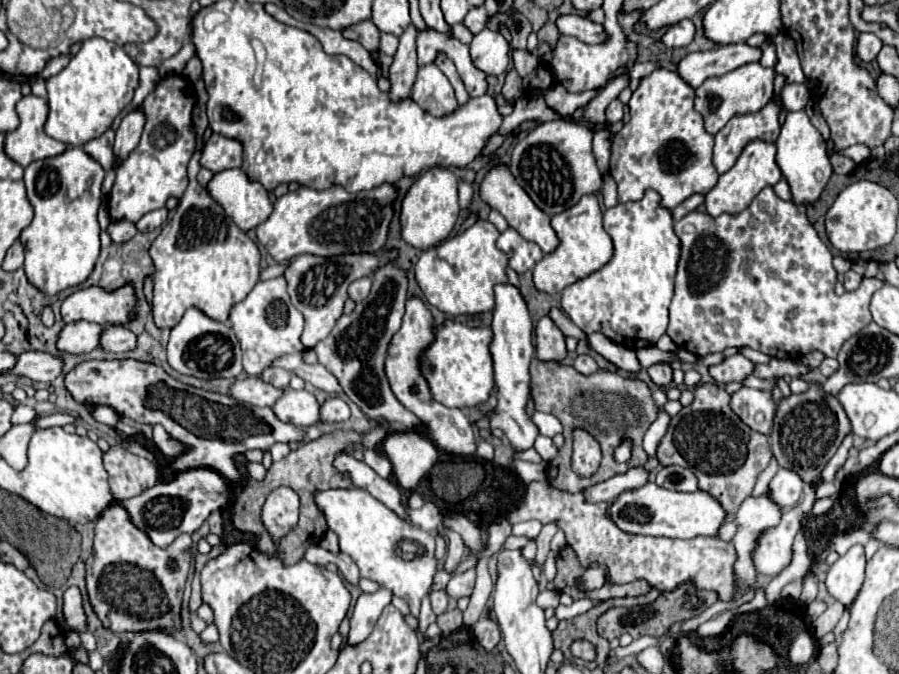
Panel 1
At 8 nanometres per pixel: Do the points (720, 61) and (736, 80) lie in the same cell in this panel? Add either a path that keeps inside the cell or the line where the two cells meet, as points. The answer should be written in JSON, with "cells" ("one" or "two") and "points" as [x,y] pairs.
{"cells":"two","points":[[694,90],[700,87],[703,81],[709,79],[709,77],[725,75],[725,73],[730,73],[735,69],[741,68],[743,65],[759,62]]}

